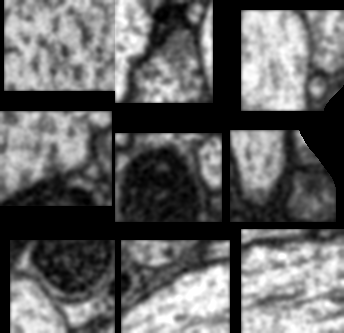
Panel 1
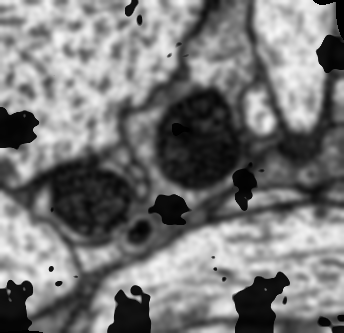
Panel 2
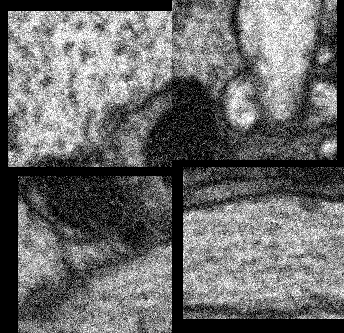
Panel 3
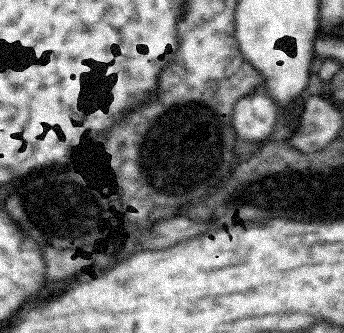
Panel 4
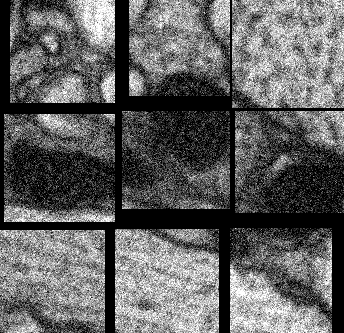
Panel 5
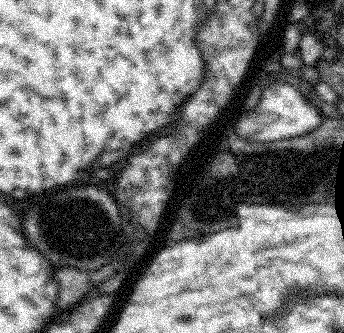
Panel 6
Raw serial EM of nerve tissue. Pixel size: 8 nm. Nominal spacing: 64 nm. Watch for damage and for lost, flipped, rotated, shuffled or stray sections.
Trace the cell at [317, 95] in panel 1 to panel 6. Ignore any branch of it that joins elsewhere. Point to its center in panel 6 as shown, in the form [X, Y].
[311, 47]

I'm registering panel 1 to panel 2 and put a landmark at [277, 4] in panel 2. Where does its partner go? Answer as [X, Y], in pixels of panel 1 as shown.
[250, 41]

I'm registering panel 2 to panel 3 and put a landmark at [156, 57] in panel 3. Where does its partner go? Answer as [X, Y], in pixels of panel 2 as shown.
[155, 50]

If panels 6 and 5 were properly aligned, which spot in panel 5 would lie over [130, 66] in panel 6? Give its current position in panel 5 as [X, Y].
[269, 29]

